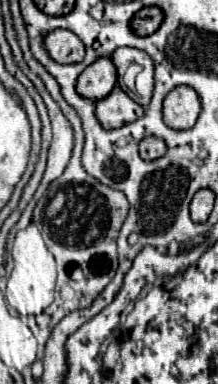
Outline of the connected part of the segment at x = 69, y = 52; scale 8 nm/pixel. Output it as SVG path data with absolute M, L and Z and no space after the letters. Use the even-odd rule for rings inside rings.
M54 29L54 31L46 33L44 47L46 47L50 59L54 59L60 65L80 63L84 59L82 41L74 33L70 33L66 29Z

